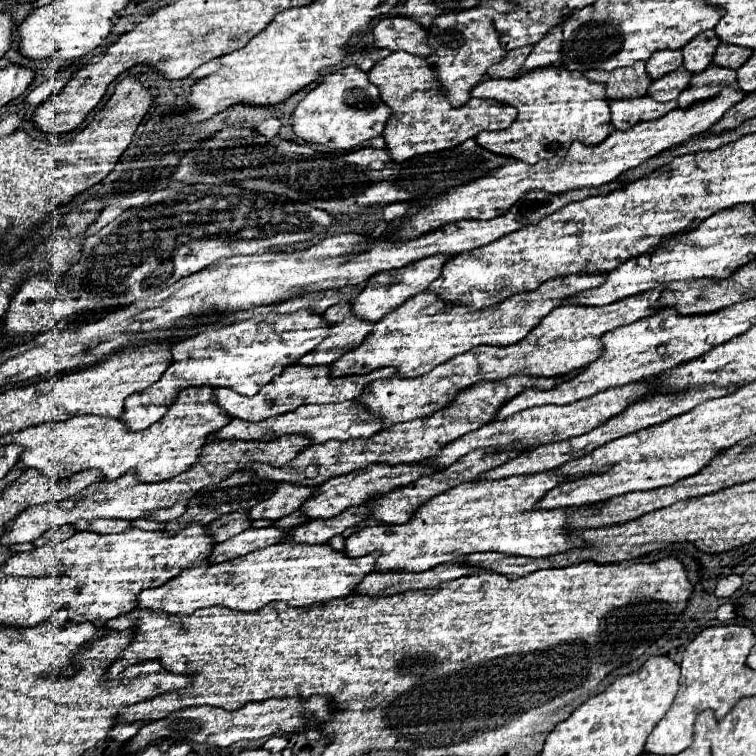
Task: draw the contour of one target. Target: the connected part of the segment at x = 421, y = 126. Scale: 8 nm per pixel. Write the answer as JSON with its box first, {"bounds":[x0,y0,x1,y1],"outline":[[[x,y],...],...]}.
{"bounds":[368,51,516,163],"outline":[[[406,51],[390,53],[368,71],[368,81],[380,89],[380,95],[392,109],[390,121],[386,121],[382,135],[386,139],[390,157],[398,163],[412,159],[414,155],[452,149],[462,141],[476,137],[480,131],[506,129],[516,119],[514,107],[490,99],[470,99],[462,107],[452,107],[448,99],[442,97],[438,81],[434,79],[436,77],[432,65],[428,67],[428,59],[410,55]]]}

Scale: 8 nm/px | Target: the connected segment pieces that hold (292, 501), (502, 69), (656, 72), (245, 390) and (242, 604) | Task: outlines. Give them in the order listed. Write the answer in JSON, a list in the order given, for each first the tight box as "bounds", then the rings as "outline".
[{"bounds":[248,483,312,521],"outline":[[[280,483],[278,489],[266,499],[254,505],[254,509],[248,511],[250,519],[270,519],[276,521],[280,517],[286,517],[294,513],[306,499],[312,495],[312,487],[304,485],[292,485],[292,483]]]},{"bounds":[488,47,532,79],"outline":[[[522,47],[522,49],[508,51],[506,57],[500,63],[494,63],[488,69],[488,77],[504,77],[504,79],[516,77],[520,73],[520,69],[524,65],[524,59],[528,57],[530,51],[532,51],[532,47]]]},{"bounds":[646,51,682,79],"outline":[[[656,51],[648,61],[646,61],[646,71],[650,73],[652,79],[660,79],[662,75],[670,73],[672,69],[678,69],[682,65],[682,53],[680,51]]]},{"bounds":[120,307,326,431],"outline":[[[304,307],[290,315],[269,313],[230,325],[216,325],[204,333],[182,339],[170,347],[172,363],[164,371],[162,379],[150,385],[150,389],[132,393],[126,399],[120,421],[124,421],[130,431],[142,431],[150,427],[166,413],[178,391],[186,387],[228,387],[240,395],[256,395],[258,389],[270,383],[272,377],[280,375],[286,365],[296,363],[304,355],[302,349],[312,349],[322,339],[318,329],[324,327],[326,321],[318,313],[310,311],[310,307]]]},{"bounds":[136,541,378,615],"outline":[[[282,541],[266,549],[252,551],[250,555],[234,561],[222,561],[208,565],[202,573],[182,571],[166,585],[144,589],[138,595],[136,609],[166,611],[170,615],[190,615],[196,609],[224,605],[234,611],[256,611],[270,601],[286,601],[290,607],[308,607],[312,603],[324,603],[330,599],[346,597],[354,593],[364,575],[374,571],[378,553],[364,557],[346,557],[342,551],[334,551],[328,545],[306,545]]]}]

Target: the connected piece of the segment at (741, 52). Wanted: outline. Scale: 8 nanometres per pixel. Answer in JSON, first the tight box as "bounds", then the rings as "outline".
{"bounds":[712,43,752,69],"outline":[[[720,43],[712,63],[718,67],[726,67],[726,69],[738,69],[740,65],[744,65],[748,61],[748,57],[752,55],[752,49],[740,49],[738,45],[728,45],[728,43]]]}

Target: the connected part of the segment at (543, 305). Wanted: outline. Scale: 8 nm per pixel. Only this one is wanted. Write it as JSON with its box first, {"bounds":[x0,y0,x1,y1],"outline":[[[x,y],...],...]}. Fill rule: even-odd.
{"bounds":[330,273,602,377],"outline":[[[576,273],[556,277],[544,281],[536,291],[518,293],[498,305],[490,305],[478,311],[442,303],[434,293],[418,293],[418,297],[410,297],[410,301],[402,303],[398,309],[394,309],[394,313],[382,317],[382,321],[376,321],[374,333],[370,333],[370,337],[366,337],[366,341],[362,341],[358,349],[350,349],[350,353],[344,353],[338,361],[330,363],[330,377],[364,375],[380,367],[394,367],[396,375],[400,377],[420,377],[424,373],[430,373],[436,365],[446,363],[476,345],[512,345],[524,339],[546,313],[562,303],[562,299],[578,291],[598,287],[602,285],[602,281],[602,273]]]}

